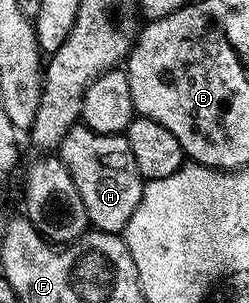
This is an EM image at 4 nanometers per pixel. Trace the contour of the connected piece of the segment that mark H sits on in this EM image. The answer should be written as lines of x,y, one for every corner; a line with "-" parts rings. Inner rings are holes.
74,126
63,138
59,155
75,182
75,190
79,190
79,198
83,198
90,225
99,232
124,233
131,214
139,206
143,187
135,154
131,154
124,135
99,134
84,126

